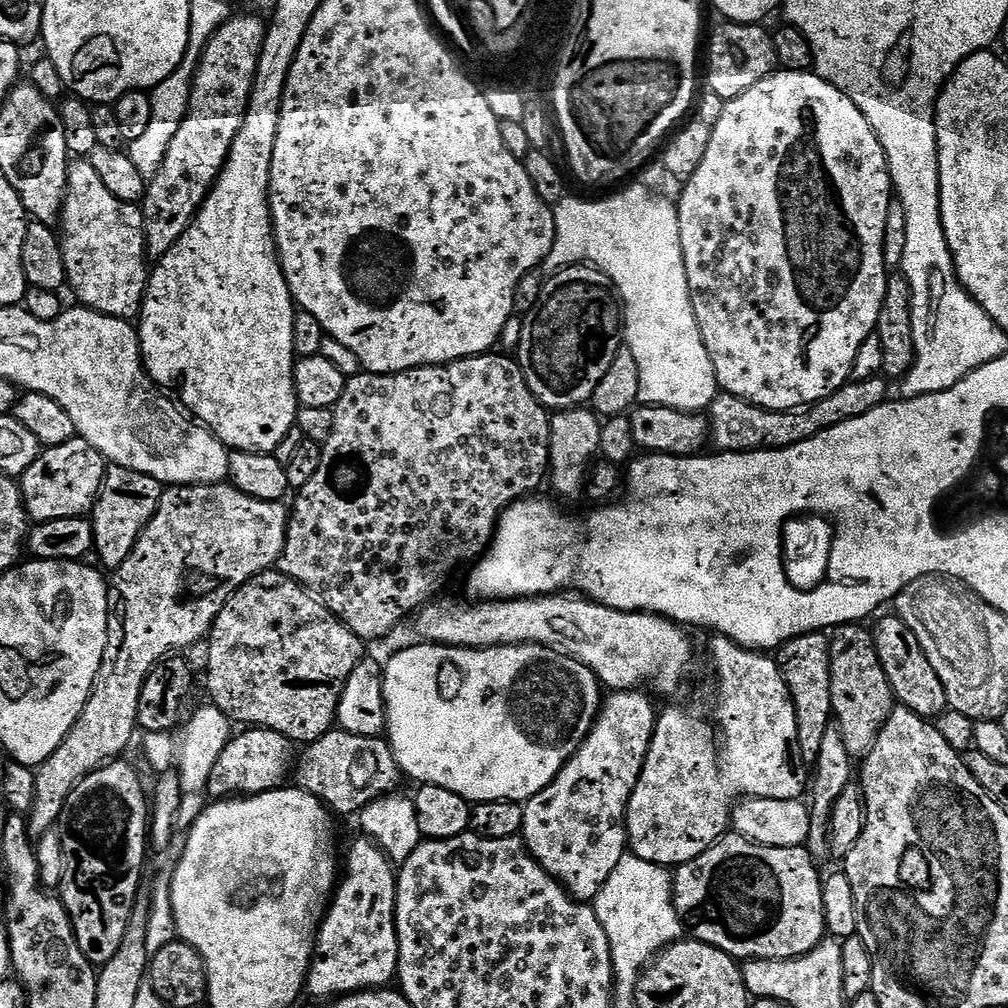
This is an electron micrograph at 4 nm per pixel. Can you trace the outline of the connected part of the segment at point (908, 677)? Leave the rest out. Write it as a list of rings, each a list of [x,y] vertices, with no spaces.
[[[881,615],[872,637],[878,650],[878,658],[882,662],[882,670],[886,670],[886,678],[892,687],[893,697],[903,707],[910,709],[914,714],[925,718],[939,718],[943,712],[949,711],[946,690],[942,686],[942,678],[934,674],[934,666],[930,666],[930,658],[922,650],[922,642],[914,635],[914,630],[906,626],[899,616]]]

